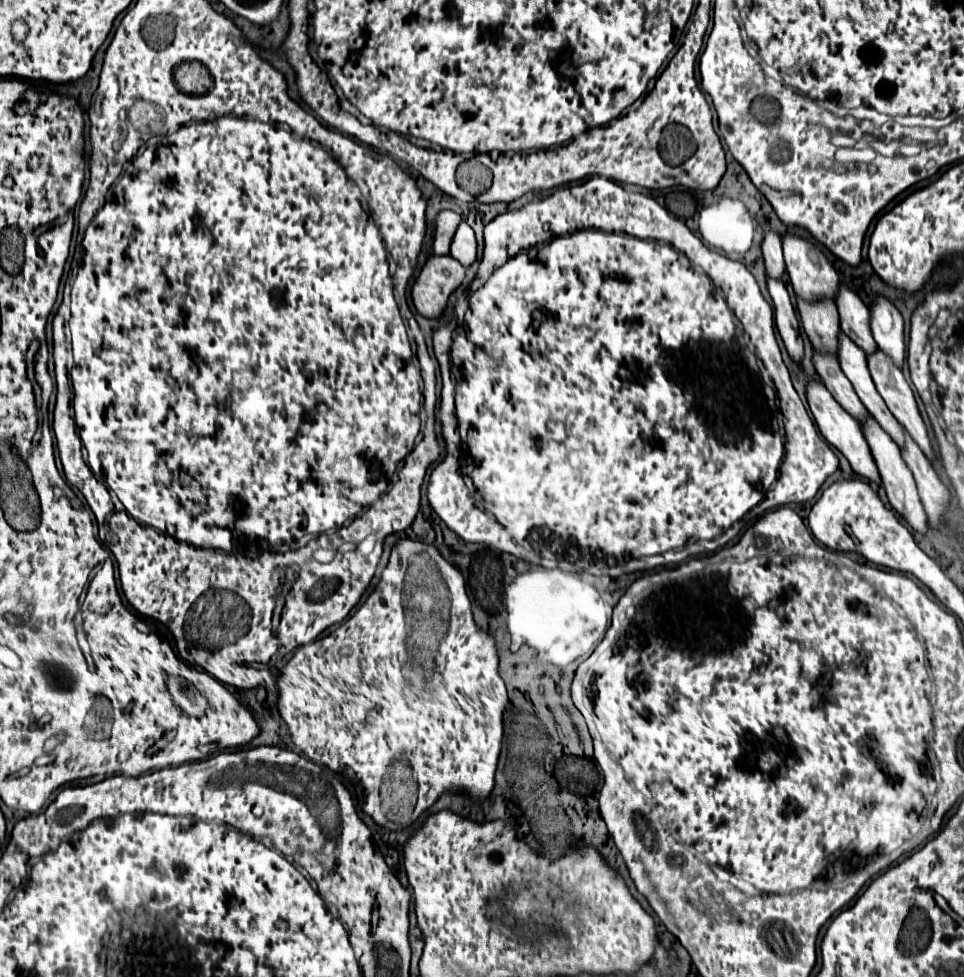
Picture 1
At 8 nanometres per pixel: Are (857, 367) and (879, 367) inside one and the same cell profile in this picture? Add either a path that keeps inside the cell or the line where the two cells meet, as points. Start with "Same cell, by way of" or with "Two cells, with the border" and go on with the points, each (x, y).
Two cells, with the border (866, 354), (871, 379), (873, 379), (875, 387), (883, 401), (887, 404), (889, 411), (899, 421), (904, 430)

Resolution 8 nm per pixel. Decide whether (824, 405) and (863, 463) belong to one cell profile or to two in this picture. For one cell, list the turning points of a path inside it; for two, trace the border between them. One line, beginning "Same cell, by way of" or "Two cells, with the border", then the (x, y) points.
Same cell, by way of (831, 422), (854, 453), (864, 459)

